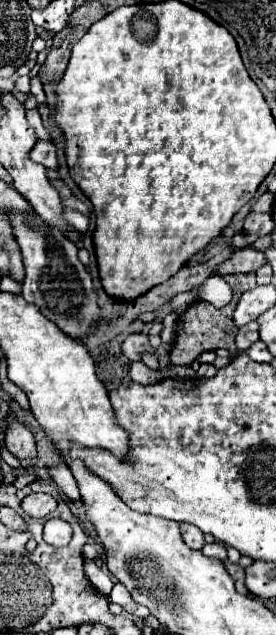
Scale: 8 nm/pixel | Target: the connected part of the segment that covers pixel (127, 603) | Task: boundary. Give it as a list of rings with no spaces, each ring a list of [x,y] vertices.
[[[119,582],[113,586],[113,592],[109,594],[109,598],[111,598],[111,602],[119,604],[125,612],[129,612],[133,616],[139,616],[139,618],[147,618],[149,616],[149,610],[145,606],[135,604],[135,600],[129,596],[129,592],[125,590],[125,586],[119,584]]]

